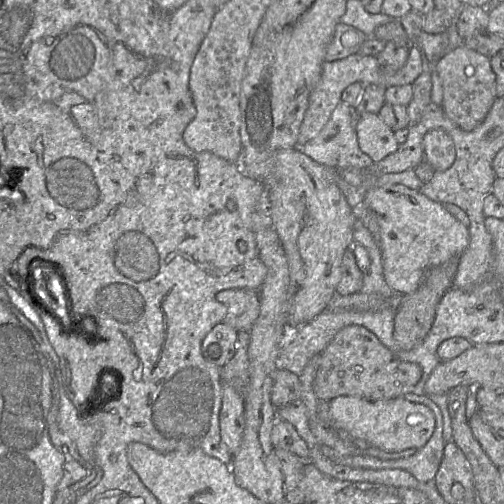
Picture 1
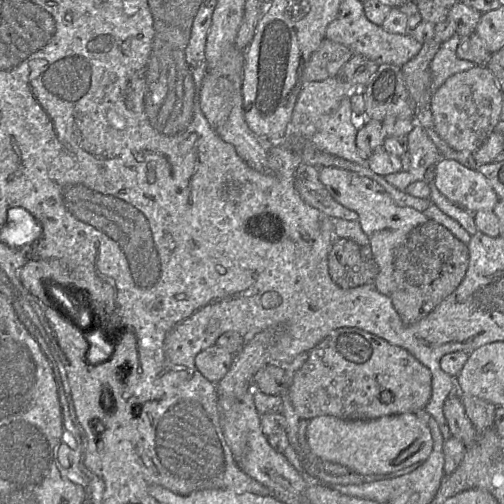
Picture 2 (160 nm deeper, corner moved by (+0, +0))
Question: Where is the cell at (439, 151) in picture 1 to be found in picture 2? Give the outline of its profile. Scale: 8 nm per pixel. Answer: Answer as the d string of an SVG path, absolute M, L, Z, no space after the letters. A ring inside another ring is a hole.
M443 157L434 167L434 185L449 201L472 214L480 210L494 210L499 198L478 170Z

